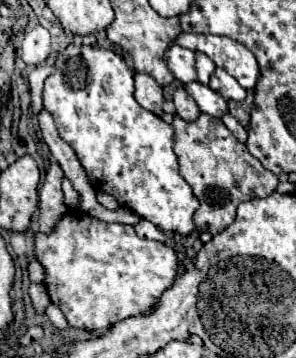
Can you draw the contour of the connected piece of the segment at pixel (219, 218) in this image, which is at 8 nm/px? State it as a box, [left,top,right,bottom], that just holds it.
[174,114,278,234]

